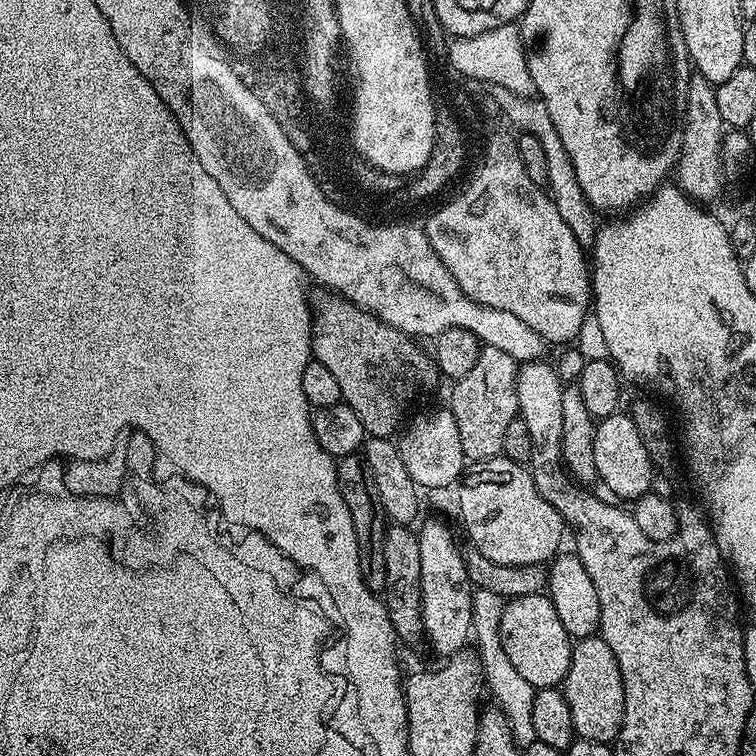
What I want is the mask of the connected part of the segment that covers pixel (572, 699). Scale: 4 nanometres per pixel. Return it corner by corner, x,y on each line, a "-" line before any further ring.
600,635
587,636
585,640
575,641
572,645
570,666
562,681
562,699
570,706
570,715
573,718
573,730
581,740
611,745
620,732
624,717
624,687
622,674
618,670
618,658
614,658
614,650
606,646

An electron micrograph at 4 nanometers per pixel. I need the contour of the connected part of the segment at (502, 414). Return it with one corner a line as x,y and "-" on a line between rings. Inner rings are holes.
484,346
478,354
478,362
474,362
474,370
455,381
456,401
451,401
450,407
458,422
458,434
462,434
465,461
480,462
486,454
500,452
506,429
520,410
516,389
517,367
518,362
510,358
510,354

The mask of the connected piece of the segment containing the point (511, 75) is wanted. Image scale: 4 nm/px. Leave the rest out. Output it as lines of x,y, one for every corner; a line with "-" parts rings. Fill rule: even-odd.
519,23
503,24
494,30
486,30
486,34
462,36
453,39
451,43
448,60
457,72
457,77
498,83
499,86
512,90
515,95
532,96
535,93
534,78
530,78
530,70
526,66
524,40
520,37

